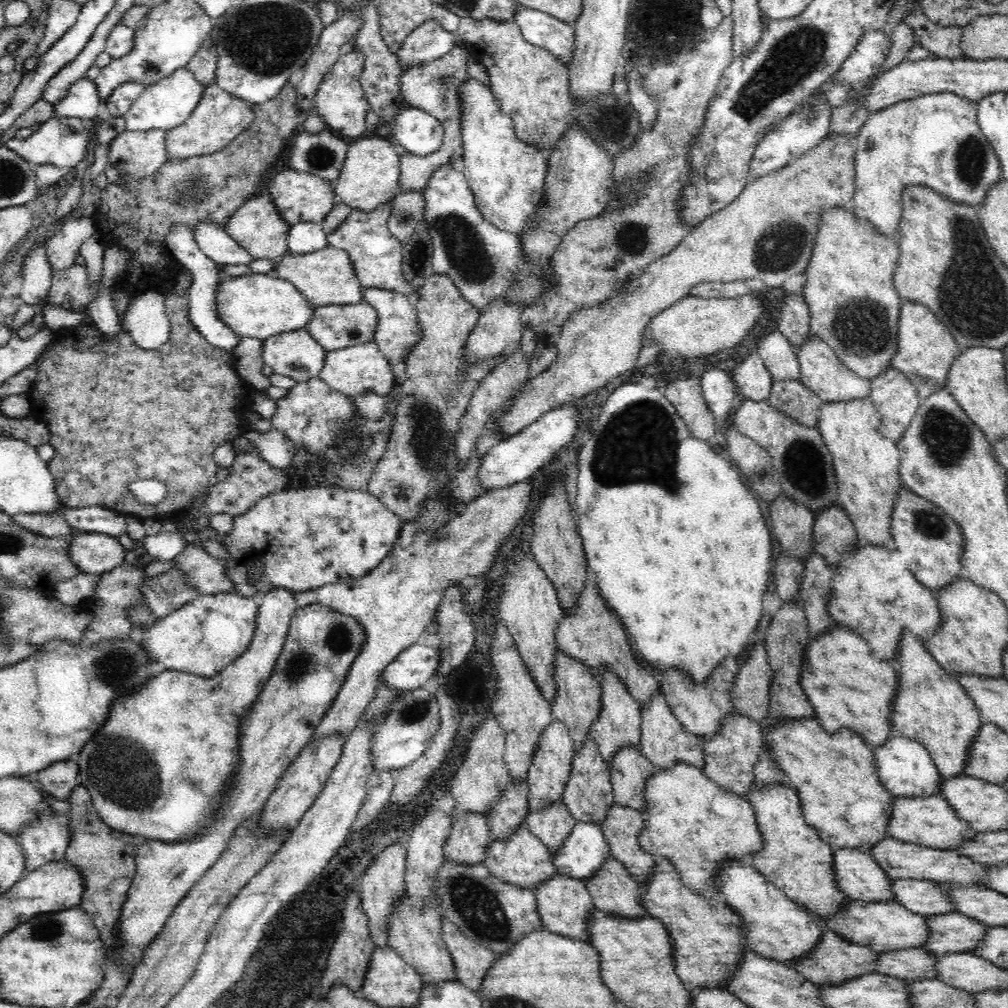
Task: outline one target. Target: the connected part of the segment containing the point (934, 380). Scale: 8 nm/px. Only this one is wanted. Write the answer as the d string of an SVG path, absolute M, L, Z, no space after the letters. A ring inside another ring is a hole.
M903 301L899 313L898 350L891 360L891 367L902 372L918 389L920 398L925 399L945 388L950 365L962 350L946 325L928 307Z

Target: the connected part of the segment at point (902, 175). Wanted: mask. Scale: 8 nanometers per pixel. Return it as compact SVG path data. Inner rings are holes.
M938 92L938 94L926 94L926 96L918 96L912 100L906 100L898 102L892 106L888 106L884 109L879 109L873 112L870 117L866 120L856 136L856 150L855 153L855 193L852 200L852 210L855 212L855 216L858 219L868 219L870 224L874 225L878 231L884 235L890 235L890 237L896 237L900 221L903 216L902 199L901 194L903 188L908 185L922 185L923 187L928 187L933 191L940 193L940 195L950 199L952 202L958 202L959 204L968 204L972 207L979 208L981 204L984 204L985 196L989 191L989 188L996 184L999 180L1003 178L1003 172L1001 169L1001 164L998 155L994 151L994 148L986 136L982 135L982 131L978 126L978 104L956 94L951 94L950 92Z

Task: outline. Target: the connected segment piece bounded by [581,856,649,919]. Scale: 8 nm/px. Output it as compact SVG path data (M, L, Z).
M612 856L608 857L589 879L582 879L581 881L586 885L596 909L628 919L649 915L641 905L641 885L624 866L624 863L618 859Z

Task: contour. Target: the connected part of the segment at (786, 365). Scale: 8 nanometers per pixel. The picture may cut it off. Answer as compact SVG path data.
M776 329L764 334L764 338L758 342L756 353L762 357L774 379L798 380L800 378L796 348Z

